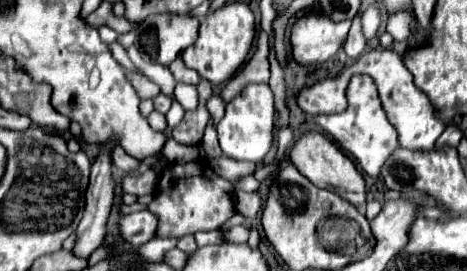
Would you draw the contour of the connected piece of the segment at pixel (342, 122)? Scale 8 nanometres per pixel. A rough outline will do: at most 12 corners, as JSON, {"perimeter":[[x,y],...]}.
{"perimeter":[[370,75],[349,83],[346,113],[308,115],[378,177],[398,133]]}

